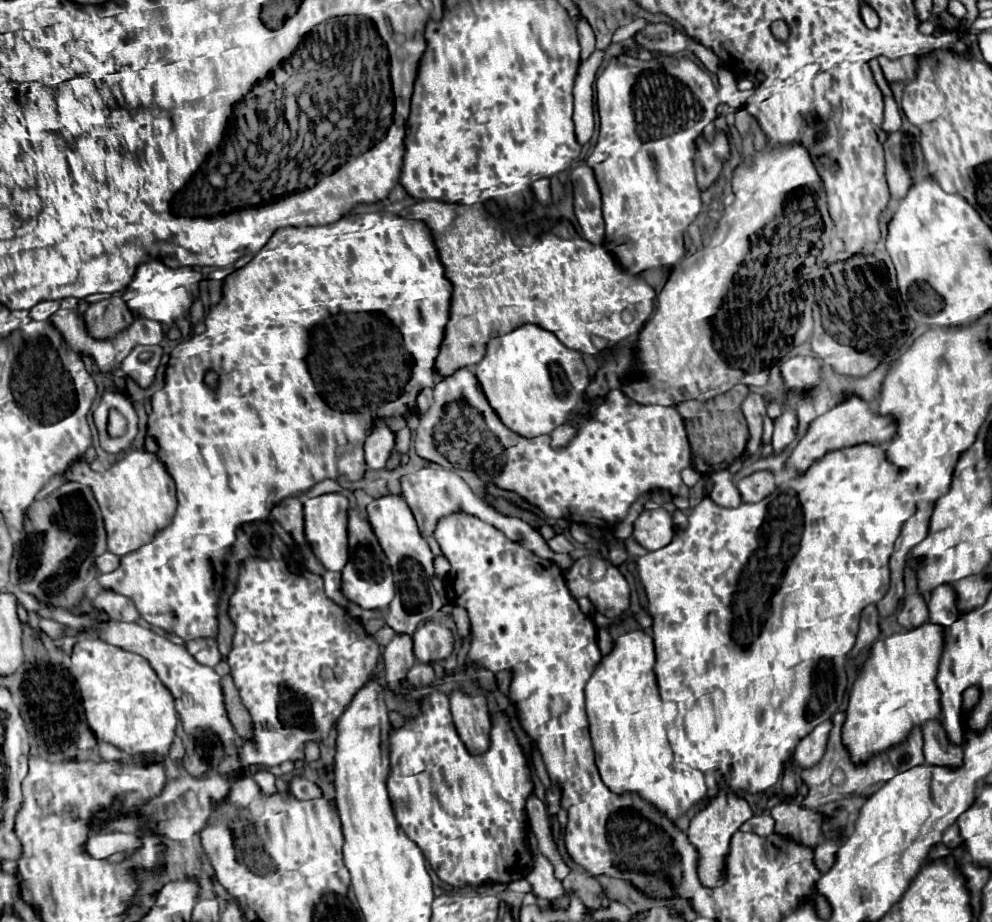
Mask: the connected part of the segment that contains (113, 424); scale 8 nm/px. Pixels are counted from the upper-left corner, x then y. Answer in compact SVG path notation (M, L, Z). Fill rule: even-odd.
M112 409L110 417L108 417L108 433L110 433L110 437L124 435L124 429L126 429L124 417L120 413L116 413L116 409Z

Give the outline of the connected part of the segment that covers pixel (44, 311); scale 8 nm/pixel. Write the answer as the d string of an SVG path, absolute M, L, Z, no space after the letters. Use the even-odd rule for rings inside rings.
M42 301L30 309L30 317L34 321L48 321L50 315L54 315L58 309L60 309L58 301Z

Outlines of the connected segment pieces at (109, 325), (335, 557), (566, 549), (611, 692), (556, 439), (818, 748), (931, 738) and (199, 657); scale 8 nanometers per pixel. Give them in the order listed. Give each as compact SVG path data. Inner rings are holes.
M116 293L110 299L102 299L98 303L88 305L86 309L86 325L92 337L96 339L108 339L125 329L132 321L134 315L128 311L126 302Z
M326 493L304 499L304 533L314 555L330 571L342 571L348 562L348 499L342 493Z
M554 535L550 541L548 541L548 547L554 551L554 553L570 553L574 547L572 543L564 537L564 535Z
M630 631L614 641L612 653L608 653L596 667L594 675L586 683L586 713L590 721L590 737L596 751L596 765L606 787L618 795L628 791L638 793L644 801L652 803L670 821L682 817L688 809L698 805L706 797L704 773L696 771L692 761L674 759L666 737L666 717L664 703L658 695L658 685L654 677L654 639L644 631Z
M560 425L550 433L550 437L552 437L552 447L564 447L574 437L574 429L570 425Z
M824 721L796 745L794 761L800 769L810 769L820 761L826 749L826 739L828 739L830 729L832 729L832 721Z
M926 721L922 725L924 731L924 755L928 765L936 767L960 767L964 759L964 749L952 745L940 725L940 721Z
M202 637L202 639L190 639L186 641L186 649L188 653L202 665L208 667L216 667L216 663L220 661L220 651L218 651L218 643L212 637Z

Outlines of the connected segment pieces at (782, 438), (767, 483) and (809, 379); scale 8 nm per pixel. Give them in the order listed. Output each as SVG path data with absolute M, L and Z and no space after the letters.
M782 411L782 415L774 421L774 435L772 435L774 453L780 453L788 443L794 441L796 425L798 425L796 413L794 411Z
M756 471L738 481L738 491L742 495L742 501L746 501L746 503L762 501L770 493L774 493L774 489L776 489L776 483L774 483L774 475L770 471Z
M792 357L782 363L782 377L792 389L810 389L820 381L820 363L814 357Z

